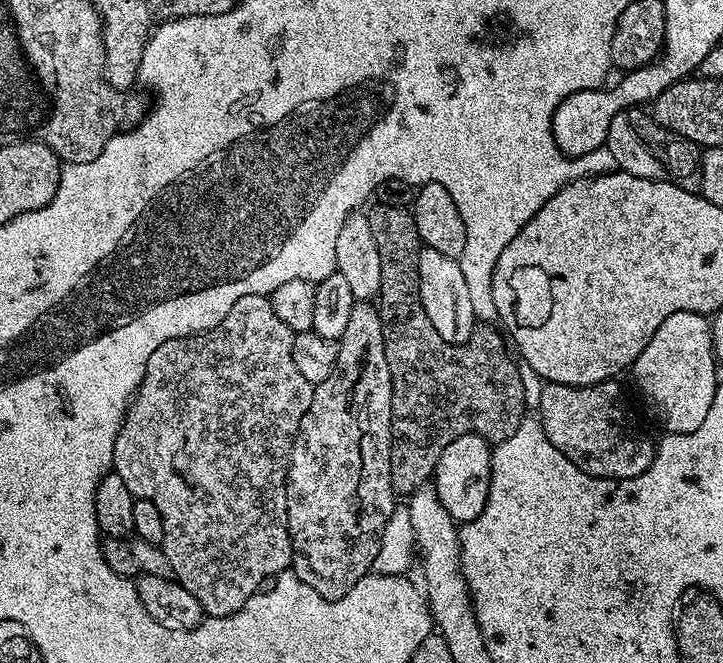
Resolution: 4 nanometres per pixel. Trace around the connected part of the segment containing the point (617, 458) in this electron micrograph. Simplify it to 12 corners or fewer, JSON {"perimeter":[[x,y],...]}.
{"perimeter":[[619,379],[544,384],[538,419],[586,474],[654,462]]}

